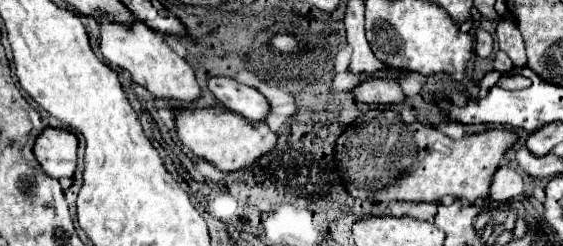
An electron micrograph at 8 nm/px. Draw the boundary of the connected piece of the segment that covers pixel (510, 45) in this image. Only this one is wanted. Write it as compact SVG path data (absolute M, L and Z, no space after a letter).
M502 17L496 23L496 37L498 37L498 47L512 59L512 63L516 67L526 65L526 55L522 49L522 37L520 37L520 31L514 25L514 21Z

